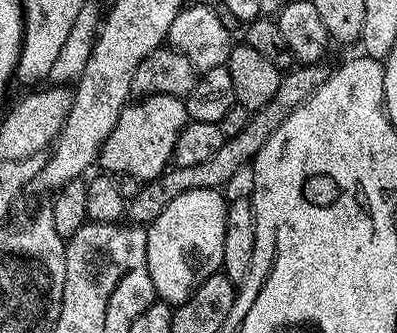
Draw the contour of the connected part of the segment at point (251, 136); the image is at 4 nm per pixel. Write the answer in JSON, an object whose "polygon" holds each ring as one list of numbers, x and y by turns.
{"polygon":[[301,64,290,69,282,77,273,99,262,110,256,111,250,117,247,128,243,128,243,132,239,132,239,136,226,138,223,148,219,148,219,152,215,152,215,156,211,156,208,160,203,160,200,164,195,164,191,168,173,166,166,170,164,174,159,175,158,178,154,178,153,181,144,183,139,196,128,199,128,221,133,224,154,222,159,216,159,212,163,212,163,208,167,208,167,204,171,204,171,200,175,200,175,196,179,196,188,190,225,188,225,185,244,166,246,169,252,163,254,156,263,148,263,144,267,144,267,140,271,140,275,128,279,128,279,124,283,124,283,120,287,120,287,116,291,116,291,112,295,112,295,108,302,106,317,91,317,87,325,83,330,73,330,67,325,67,325,64]]}

